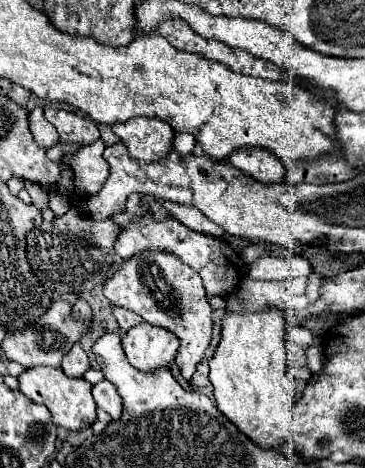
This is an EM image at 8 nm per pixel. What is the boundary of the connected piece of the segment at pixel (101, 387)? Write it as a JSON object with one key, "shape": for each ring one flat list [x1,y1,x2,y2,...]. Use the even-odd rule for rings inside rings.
{"shape":[[102,380,102,382,98,382,94,386,92,394,94,394,96,404,100,408,104,408,112,416,112,420,120,418,120,414,122,414,122,398,120,398,120,394,118,394,114,384,110,384,108,380]]}

